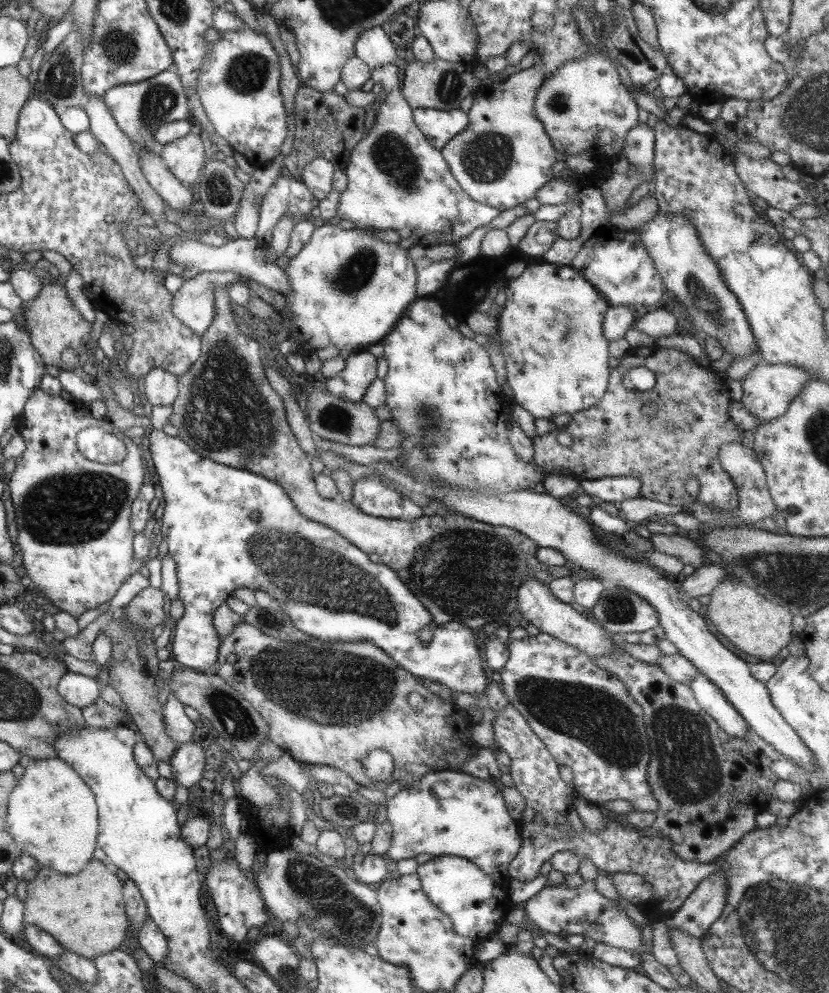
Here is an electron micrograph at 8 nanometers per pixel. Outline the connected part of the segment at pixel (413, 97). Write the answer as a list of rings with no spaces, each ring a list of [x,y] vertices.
[[[438,57],[428,63],[410,60],[407,62],[401,93],[413,110],[434,108],[446,112],[454,111],[460,109],[460,102],[482,84],[472,73],[473,70],[464,64],[446,62]]]

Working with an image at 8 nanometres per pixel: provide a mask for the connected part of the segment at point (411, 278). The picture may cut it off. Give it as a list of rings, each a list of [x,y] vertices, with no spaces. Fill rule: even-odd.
[[[325,224],[321,227],[316,227],[308,244],[302,248],[302,251],[297,256],[294,256],[290,260],[290,265],[284,268],[284,272],[288,275],[288,281],[290,281],[290,292],[284,294],[284,296],[286,304],[289,306],[293,316],[287,321],[283,321],[280,317],[278,320],[280,325],[289,327],[289,338],[292,338],[297,342],[298,346],[296,354],[304,357],[330,344],[334,344],[334,346],[340,350],[344,348],[344,346],[351,346],[352,350],[360,351],[367,350],[371,345],[380,343],[381,340],[395,327],[395,324],[400,320],[400,317],[406,312],[406,309],[414,301],[419,299],[418,293],[416,292],[418,275],[416,275],[416,267],[414,265],[414,260],[410,258],[407,250],[399,248],[399,244],[386,244],[386,242],[378,239],[376,235],[372,235],[368,228],[343,230],[338,227],[338,225],[333,224]]]

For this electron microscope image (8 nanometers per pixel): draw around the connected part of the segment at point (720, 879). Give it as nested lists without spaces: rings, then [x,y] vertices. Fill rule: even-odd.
[[[717,871],[702,880],[681,906],[663,921],[666,928],[678,928],[701,939],[721,916],[728,900],[725,875]]]

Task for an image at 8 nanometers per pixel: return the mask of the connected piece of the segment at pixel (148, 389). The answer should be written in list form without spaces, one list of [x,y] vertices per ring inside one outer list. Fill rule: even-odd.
[[[152,368],[143,377],[142,398],[153,406],[171,406],[178,398],[177,377],[162,368]]]

